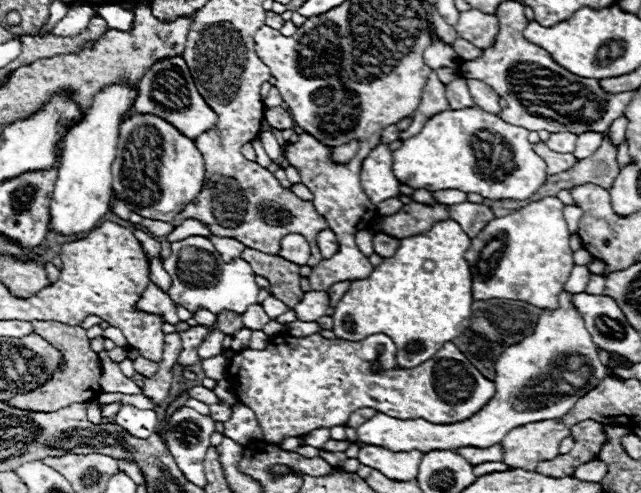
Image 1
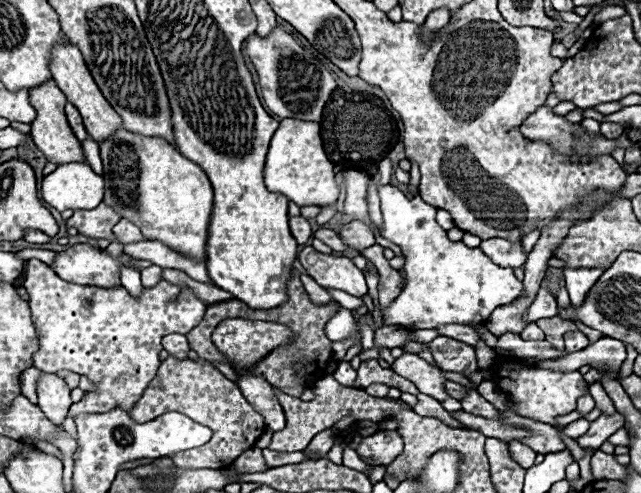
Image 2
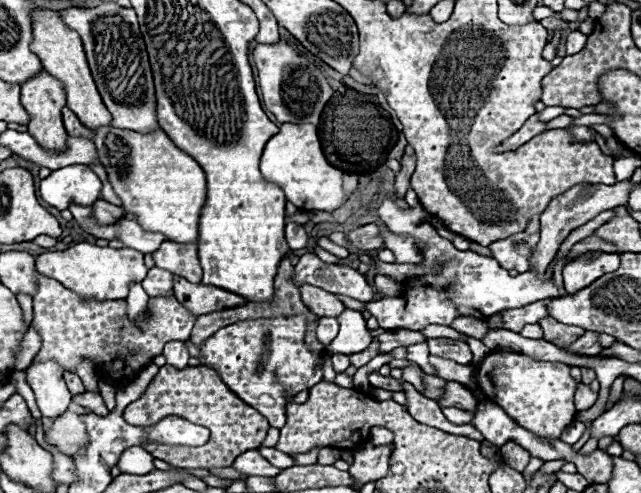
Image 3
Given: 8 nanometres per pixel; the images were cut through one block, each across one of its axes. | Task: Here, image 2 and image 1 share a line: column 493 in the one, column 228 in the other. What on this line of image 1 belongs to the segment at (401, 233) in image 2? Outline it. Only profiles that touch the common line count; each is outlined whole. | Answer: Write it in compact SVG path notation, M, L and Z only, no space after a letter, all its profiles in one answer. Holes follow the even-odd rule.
M190 236L186 240L172 242L172 252L164 260L164 268L172 278L172 286L168 290L172 302L184 306L190 314L196 314L198 308L206 308L212 314L220 314L222 310L244 314L248 306L258 302L256 296L260 288L254 282L256 274L250 264L242 258L224 262L208 238Z

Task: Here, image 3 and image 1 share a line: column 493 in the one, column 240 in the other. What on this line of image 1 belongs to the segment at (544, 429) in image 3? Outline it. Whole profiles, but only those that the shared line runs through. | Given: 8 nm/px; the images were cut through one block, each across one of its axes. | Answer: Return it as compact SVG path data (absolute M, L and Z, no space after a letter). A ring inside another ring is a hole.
M284 334L284 340L274 338L266 350L242 350L228 364L228 382L234 382L236 396L242 404L254 410L258 422L264 430L264 442L280 446L286 436L304 436L316 428L344 426L348 416L358 408L374 408L392 418L424 418L434 424L452 424L462 422L468 416L474 416L494 394L494 382L484 378L474 364L456 348L456 344L444 344L432 360L416 368L400 368L396 362L396 350L388 336L376 334L360 342L350 340L328 340L320 334L294 338ZM378 346L384 346L384 352L378 354ZM378 360L382 372L374 374L372 364Z

